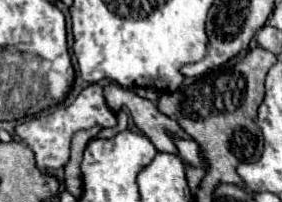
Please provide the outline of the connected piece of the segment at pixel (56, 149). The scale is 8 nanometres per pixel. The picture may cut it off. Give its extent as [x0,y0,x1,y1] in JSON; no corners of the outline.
[16,84,116,170]

